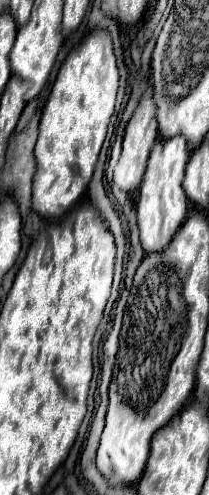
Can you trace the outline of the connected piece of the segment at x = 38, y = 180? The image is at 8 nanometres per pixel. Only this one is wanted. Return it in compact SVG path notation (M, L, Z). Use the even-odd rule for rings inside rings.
M96 29L76 45L62 63L42 111L40 133L34 149L36 173L32 185L32 207L42 217L62 217L86 191L106 137L108 121L114 113L116 91L118 69L112 39L106 31Z

